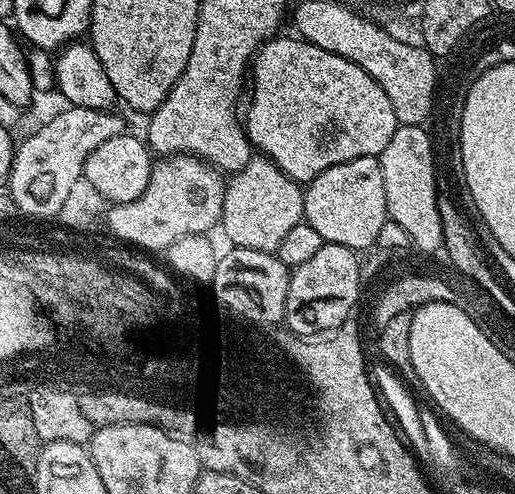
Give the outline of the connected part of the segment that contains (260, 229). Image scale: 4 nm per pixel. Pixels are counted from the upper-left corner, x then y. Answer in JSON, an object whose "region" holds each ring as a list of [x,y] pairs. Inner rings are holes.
{"region":[[[252,158],[244,170],[229,177],[226,185],[226,197],[224,198],[224,210],[220,221],[221,231],[226,231],[226,236],[231,240],[233,247],[238,250],[249,250],[251,252],[277,253],[280,241],[284,234],[292,230],[292,226],[303,223],[302,197],[303,189],[299,181],[287,176],[268,158]]]}

